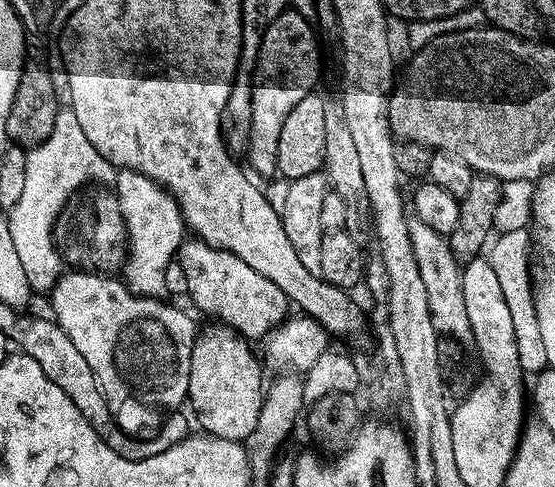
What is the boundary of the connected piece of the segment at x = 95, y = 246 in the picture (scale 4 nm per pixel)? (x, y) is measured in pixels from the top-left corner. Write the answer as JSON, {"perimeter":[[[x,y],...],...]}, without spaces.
{"perimeter":[[[88,185],[77,191],[60,211],[52,227],[52,239],[56,242],[61,260],[69,268],[93,273],[119,272],[128,257],[129,248],[126,246],[126,228],[115,190],[104,185]]]}

